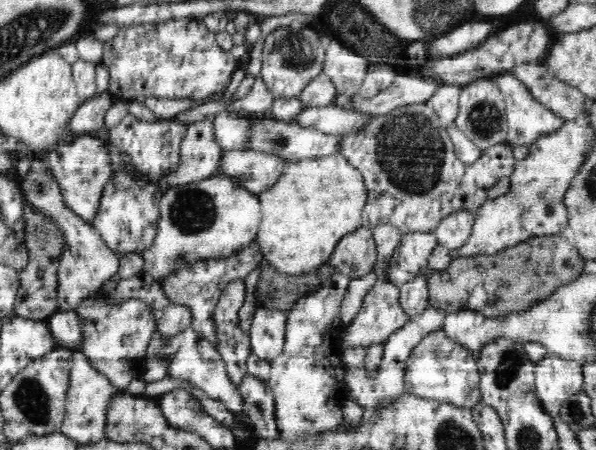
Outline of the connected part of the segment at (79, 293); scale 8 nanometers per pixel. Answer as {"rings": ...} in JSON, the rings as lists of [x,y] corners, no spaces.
{"rings":[[[32,160],[32,167],[27,175],[19,179],[24,198],[42,215],[47,217],[60,233],[63,233],[62,255],[58,265],[57,301],[59,311],[70,312],[79,307],[79,303],[96,294],[110,277],[114,277],[119,267],[118,256],[110,249],[93,226],[86,224],[82,217],[66,206],[58,181],[54,180],[48,163]]]}

